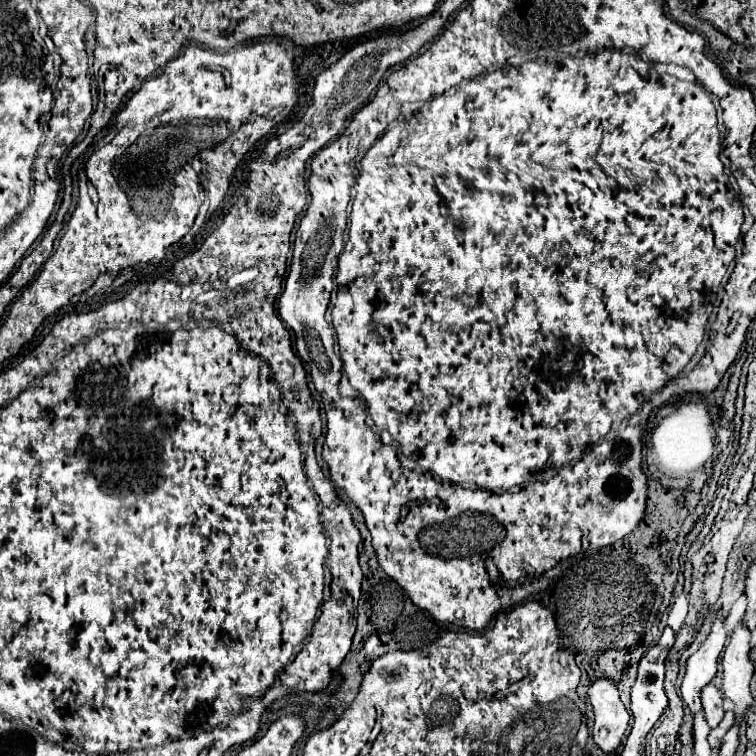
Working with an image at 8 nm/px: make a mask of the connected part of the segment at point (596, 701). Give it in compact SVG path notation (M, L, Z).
M610 678L596 680L588 688L588 700L594 710L594 742L604 752L614 752L620 746L630 720L616 684Z

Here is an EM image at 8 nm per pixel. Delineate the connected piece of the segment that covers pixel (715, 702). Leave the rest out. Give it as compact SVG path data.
M708 684L708 686L704 686L700 698L702 698L702 708L704 708L704 714L706 714L710 728L716 728L722 722L722 716L724 716L720 690L714 684Z

